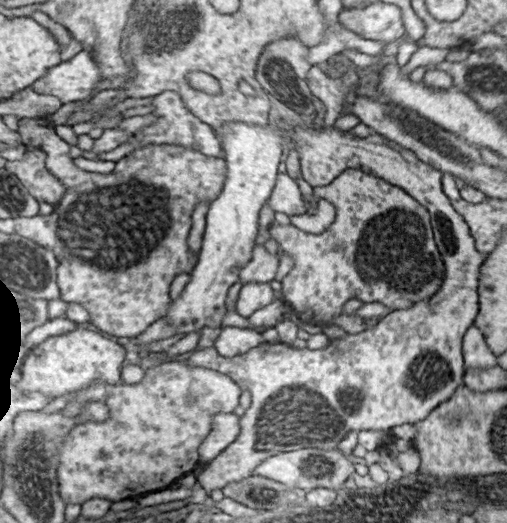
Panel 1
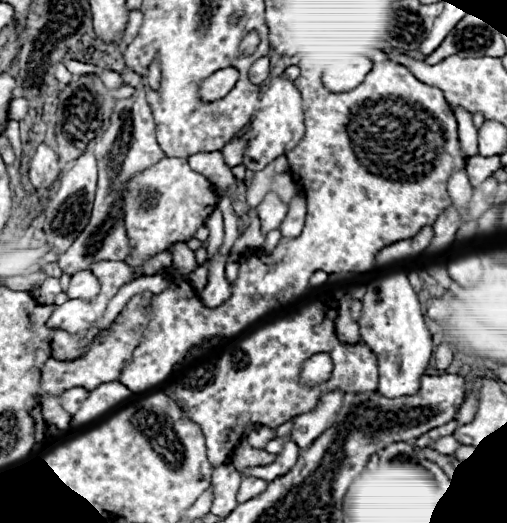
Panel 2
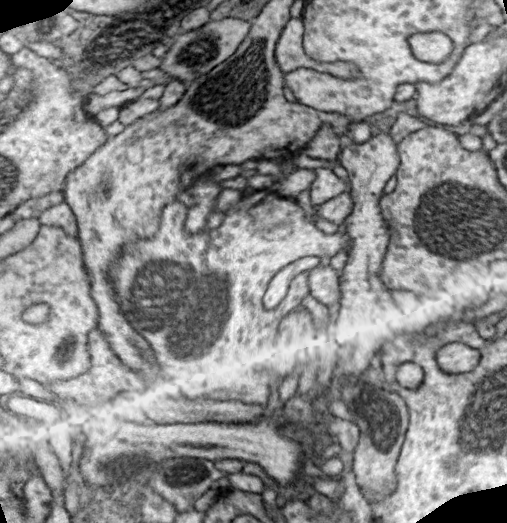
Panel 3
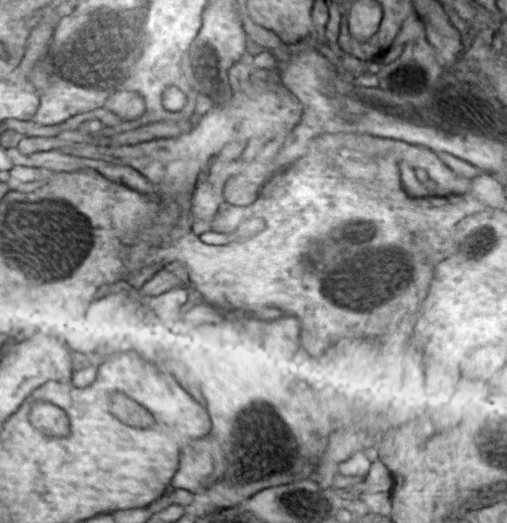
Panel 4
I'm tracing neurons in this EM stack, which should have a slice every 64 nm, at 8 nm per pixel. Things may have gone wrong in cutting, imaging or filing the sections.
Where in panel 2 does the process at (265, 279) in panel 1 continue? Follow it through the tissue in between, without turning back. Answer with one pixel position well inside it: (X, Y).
(283, 185)

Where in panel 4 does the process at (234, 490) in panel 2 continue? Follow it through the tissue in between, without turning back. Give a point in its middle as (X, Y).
(485, 187)

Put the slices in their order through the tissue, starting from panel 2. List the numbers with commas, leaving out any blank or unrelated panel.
2, 4, 3, 1

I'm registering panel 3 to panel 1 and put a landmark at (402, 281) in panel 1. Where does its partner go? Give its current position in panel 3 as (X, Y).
(168, 282)

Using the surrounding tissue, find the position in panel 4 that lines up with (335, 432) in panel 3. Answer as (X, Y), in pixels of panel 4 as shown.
(252, 85)

